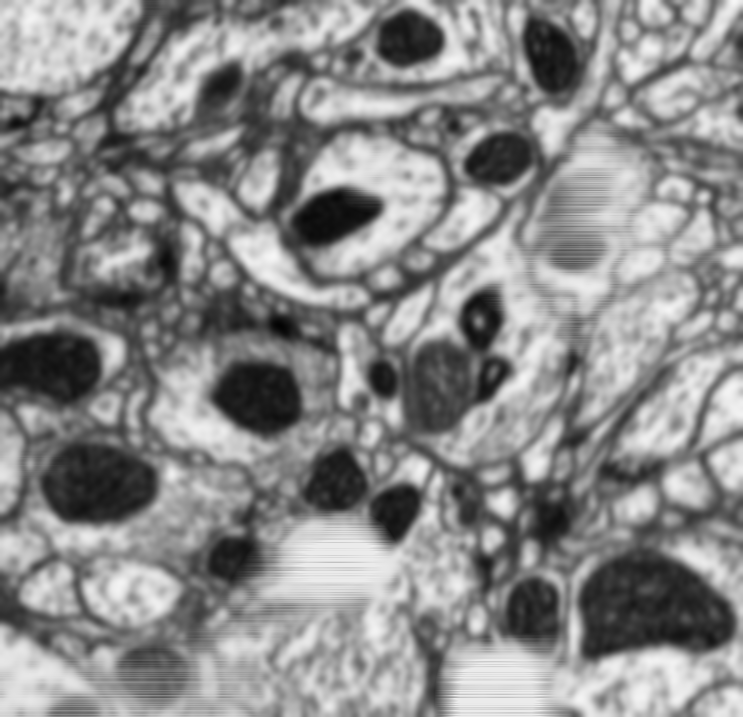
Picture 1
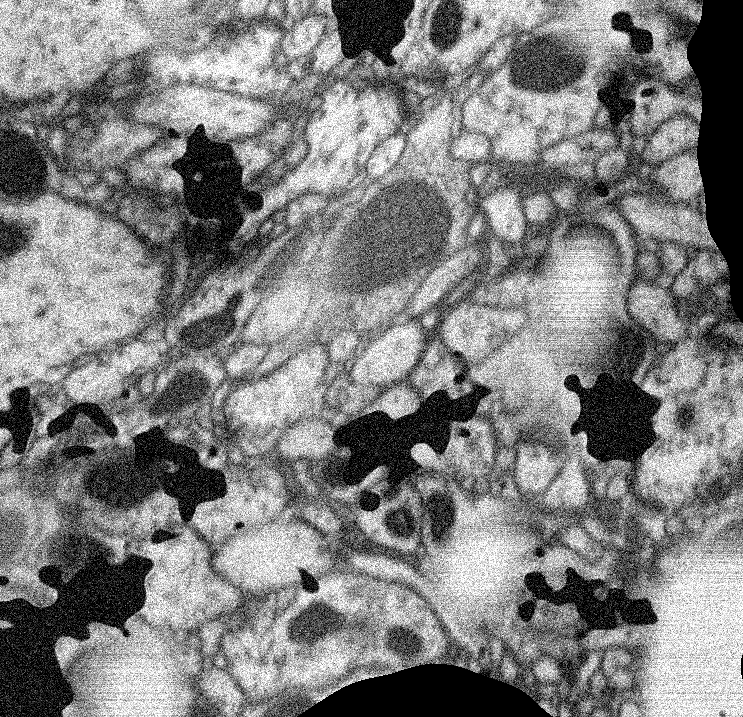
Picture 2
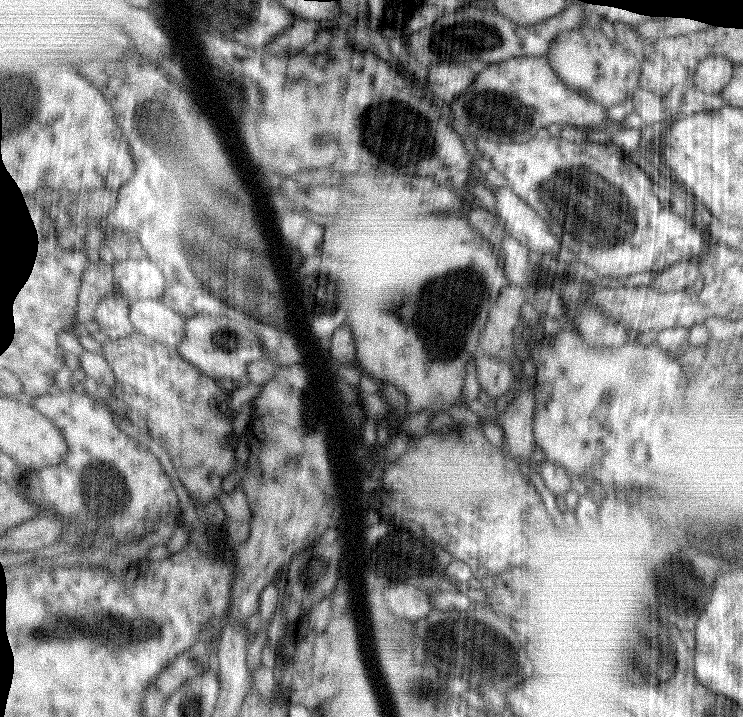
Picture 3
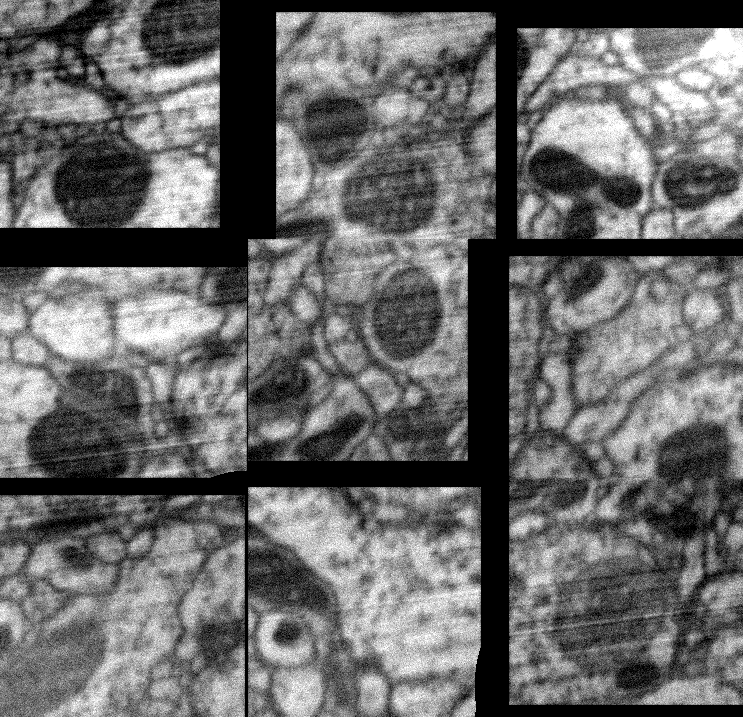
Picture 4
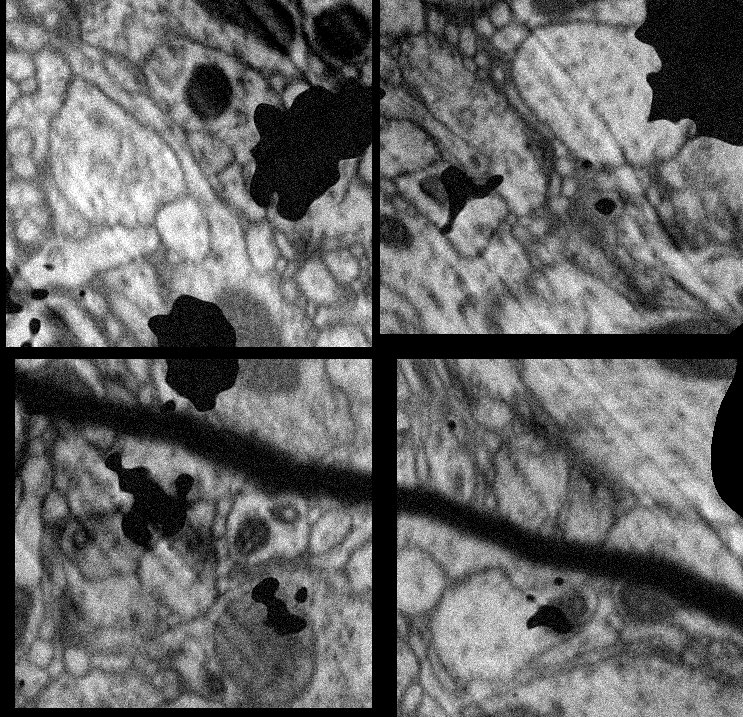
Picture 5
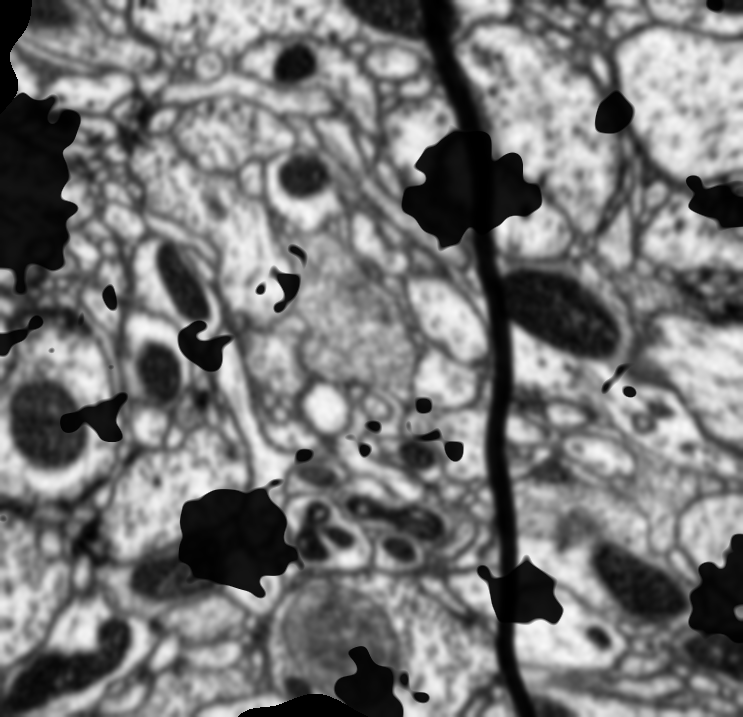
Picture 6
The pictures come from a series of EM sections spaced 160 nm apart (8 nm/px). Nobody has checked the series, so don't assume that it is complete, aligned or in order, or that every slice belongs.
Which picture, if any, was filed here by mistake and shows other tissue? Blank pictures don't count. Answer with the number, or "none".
none

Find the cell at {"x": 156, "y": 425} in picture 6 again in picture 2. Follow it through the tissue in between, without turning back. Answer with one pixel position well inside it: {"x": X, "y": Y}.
{"x": 542, "y": 446}

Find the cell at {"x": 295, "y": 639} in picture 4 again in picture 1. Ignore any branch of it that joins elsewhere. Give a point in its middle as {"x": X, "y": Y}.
{"x": 532, "y": 608}

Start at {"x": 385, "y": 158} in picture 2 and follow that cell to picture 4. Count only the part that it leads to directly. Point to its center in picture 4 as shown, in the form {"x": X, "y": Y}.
{"x": 657, "y": 230}

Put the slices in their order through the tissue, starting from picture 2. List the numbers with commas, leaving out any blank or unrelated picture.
2, 5, 6, 4, 3, 1

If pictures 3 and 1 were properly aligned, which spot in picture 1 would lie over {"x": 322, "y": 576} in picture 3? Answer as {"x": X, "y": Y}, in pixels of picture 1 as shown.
{"x": 454, "y": 510}

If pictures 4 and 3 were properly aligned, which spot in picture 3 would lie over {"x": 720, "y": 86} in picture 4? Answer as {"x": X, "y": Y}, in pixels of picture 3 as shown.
{"x": 316, "y": 187}

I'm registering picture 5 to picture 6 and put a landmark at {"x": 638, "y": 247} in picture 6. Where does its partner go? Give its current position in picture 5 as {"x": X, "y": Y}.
{"x": 583, "y": 226}

